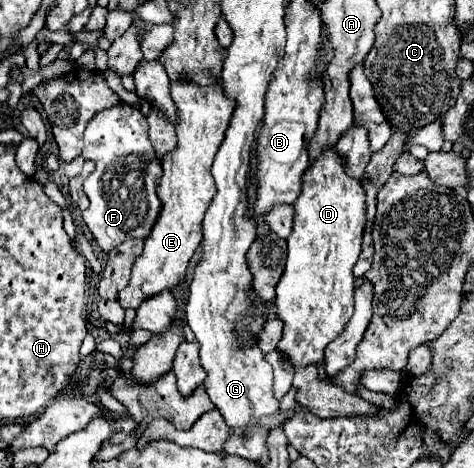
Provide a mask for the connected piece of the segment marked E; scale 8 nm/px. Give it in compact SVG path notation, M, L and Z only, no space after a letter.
M177 78L177 82L171 82L171 98L177 106L177 146L161 160L163 176L157 194L163 202L163 210L149 238L145 240L143 254L133 264L127 288L119 292L119 302L123 308L137 308L143 298L153 296L165 288L171 290L183 282L187 264L203 240L201 222L215 194L211 164L235 110L235 102L225 96L221 84L197 86L195 82Z

